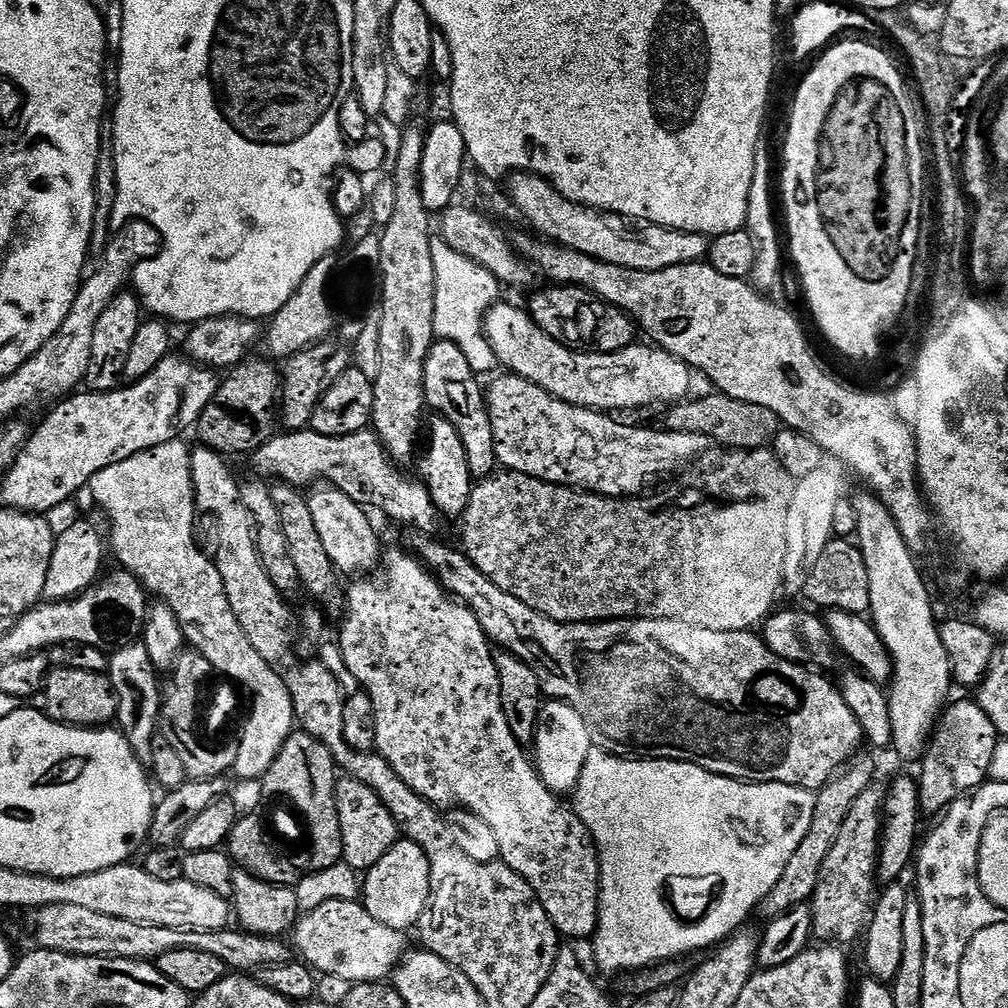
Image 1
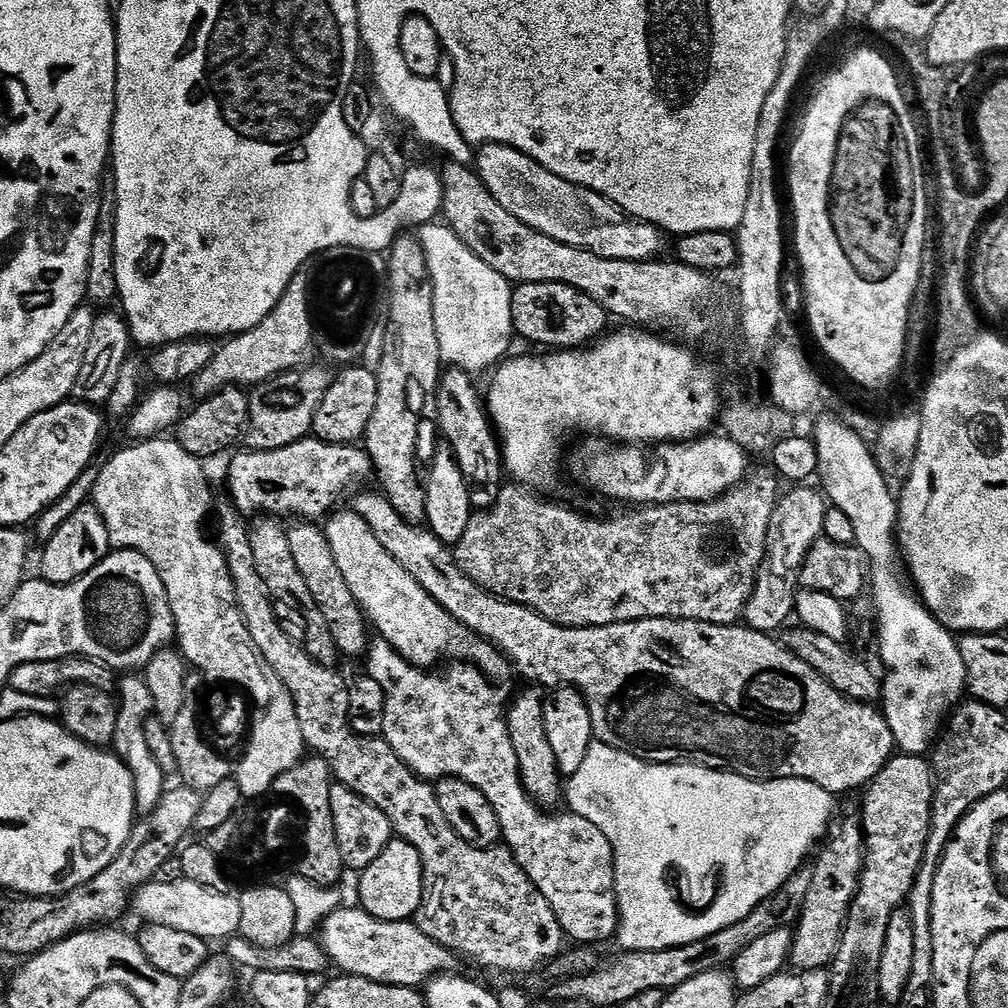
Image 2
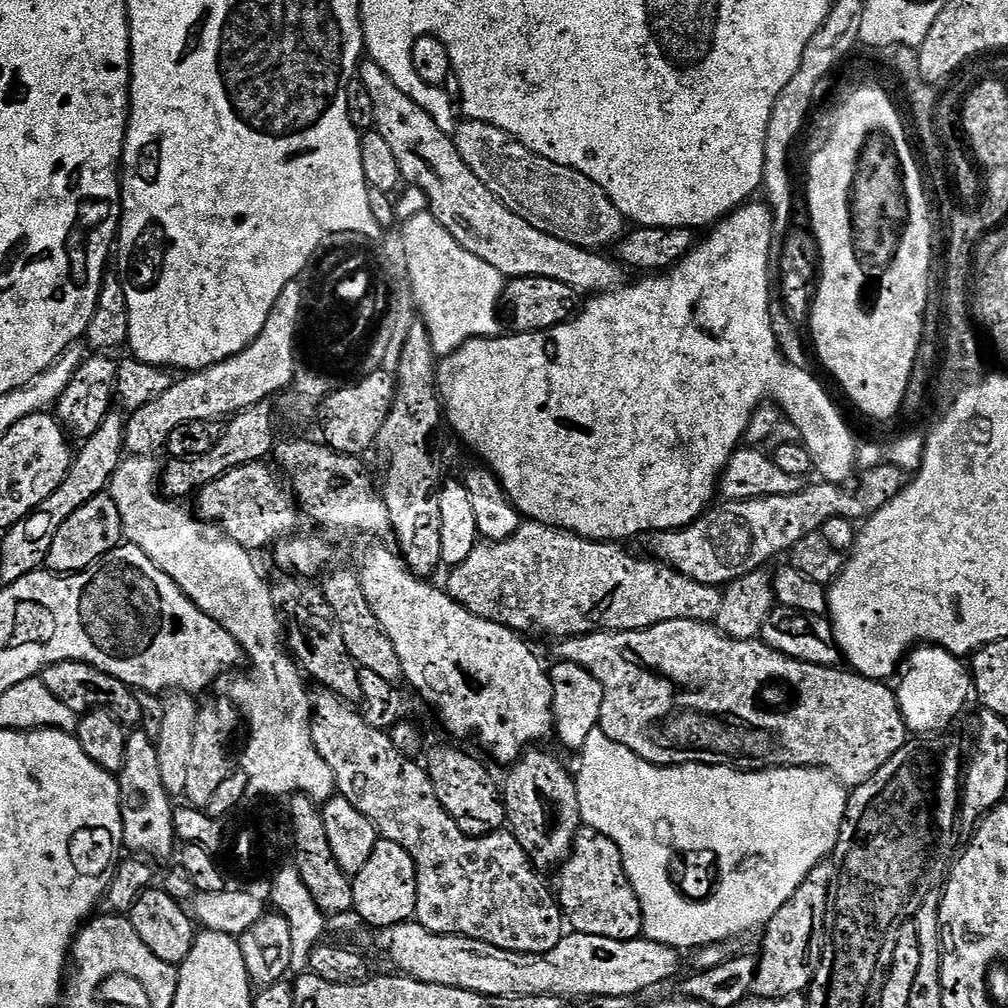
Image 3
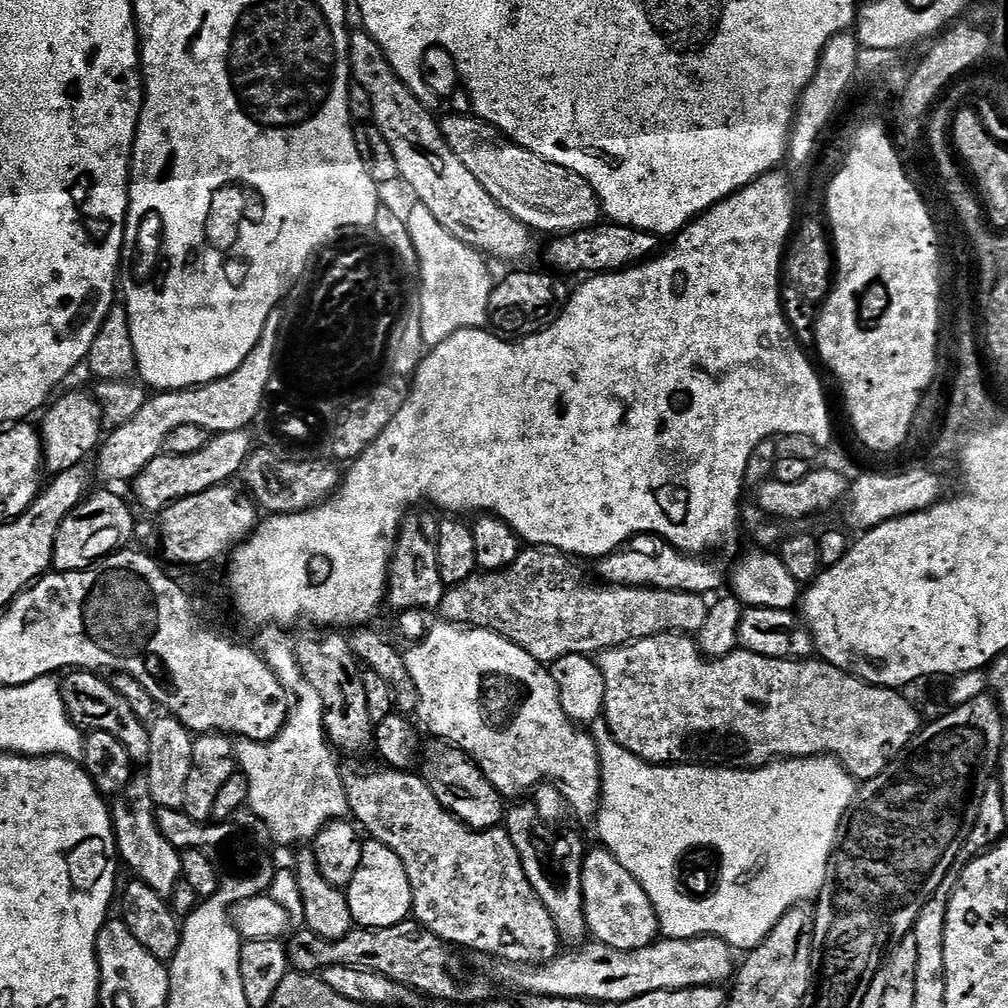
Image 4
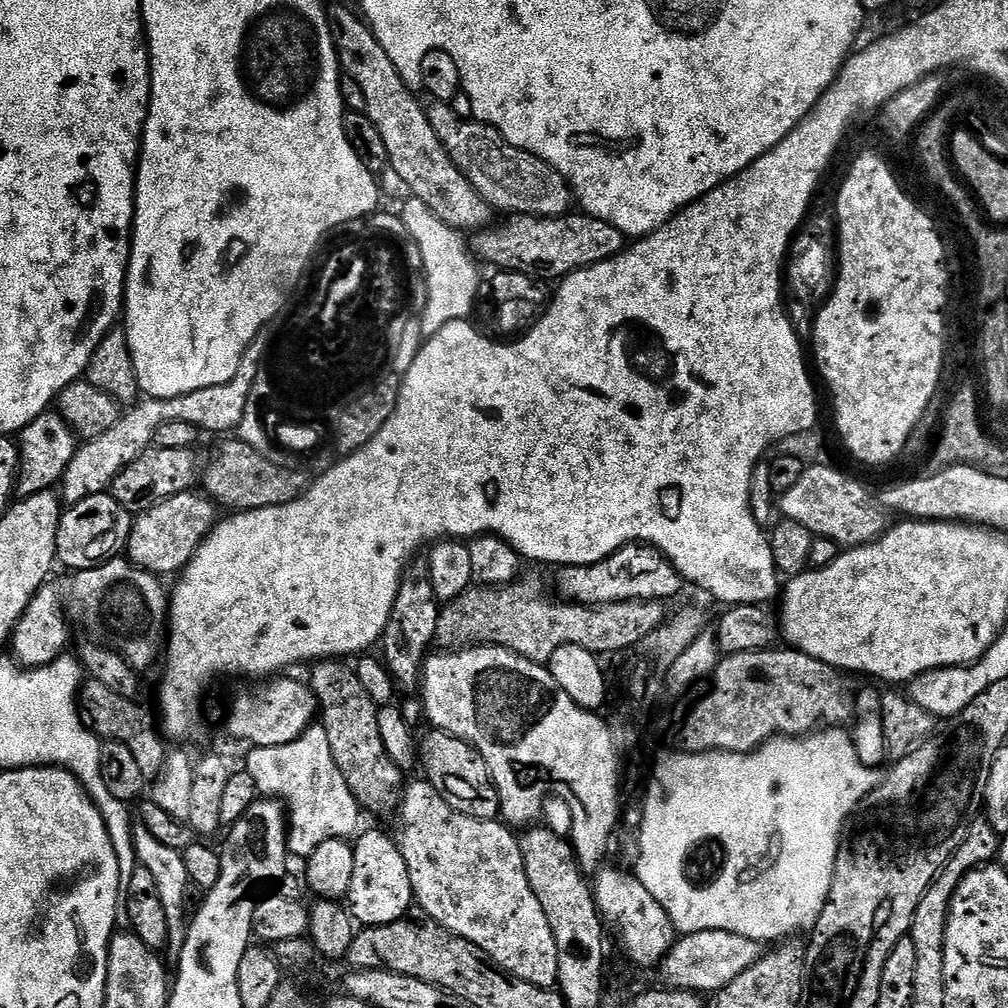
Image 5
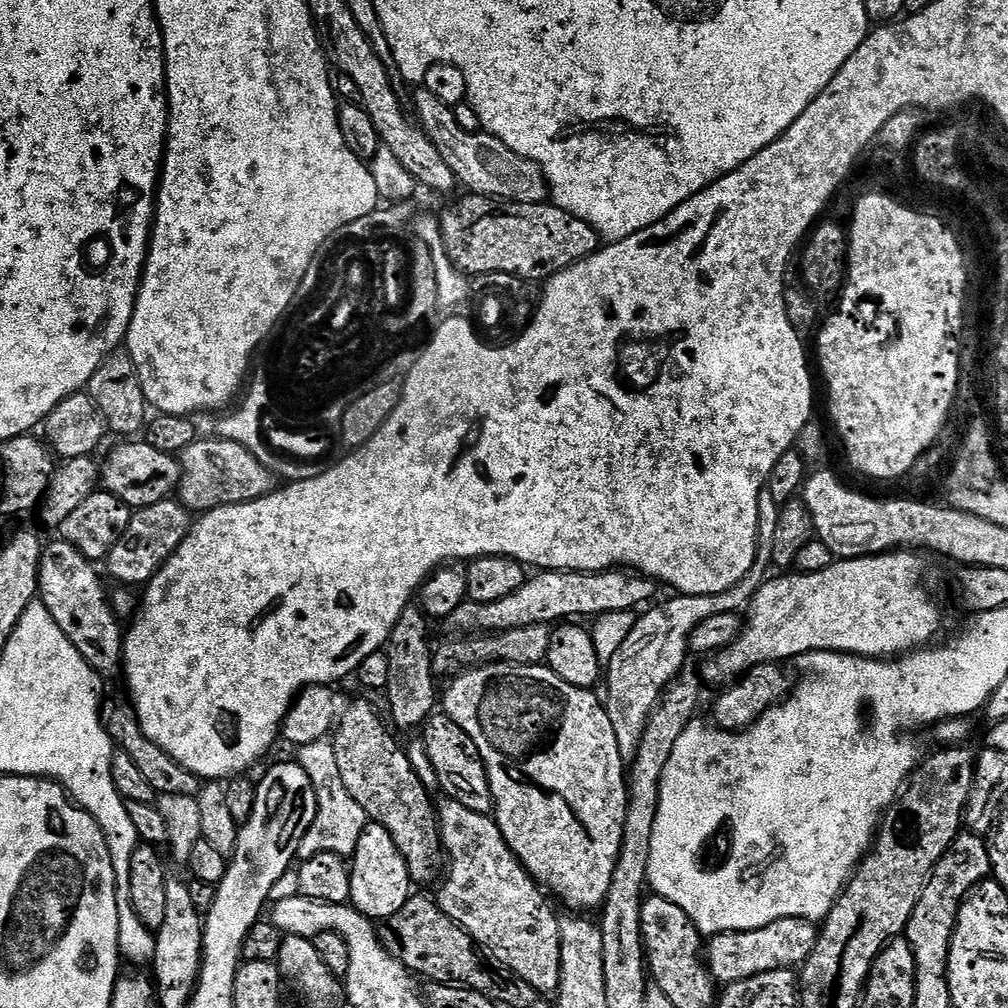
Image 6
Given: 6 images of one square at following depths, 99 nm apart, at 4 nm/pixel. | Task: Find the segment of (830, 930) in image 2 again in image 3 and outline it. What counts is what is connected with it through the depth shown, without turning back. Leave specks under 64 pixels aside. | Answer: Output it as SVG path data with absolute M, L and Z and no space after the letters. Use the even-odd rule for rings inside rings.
M825 862L806 874L806 882L794 890L790 902L770 918L762 932L762 947L756 961L754 992L762 1000L778 1000L807 993L812 979L824 962L826 933L824 923L828 913L828 897L836 878L835 867Z

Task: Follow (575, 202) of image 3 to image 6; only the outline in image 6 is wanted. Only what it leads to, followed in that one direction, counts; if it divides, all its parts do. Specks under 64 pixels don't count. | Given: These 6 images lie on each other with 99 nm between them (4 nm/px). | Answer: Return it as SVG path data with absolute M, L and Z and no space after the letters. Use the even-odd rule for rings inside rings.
M422 86L417 87L415 92L417 112L415 115L422 125L424 133L430 138L430 142L434 142L434 146L438 146L438 154L442 154L442 158L446 158L446 166L450 166L450 170L461 185L465 184L468 187L465 189L469 193L478 196L493 196L496 200L509 200L519 204L543 204L549 199L548 184L537 164L522 158L522 154L514 154L514 150L510 150L510 146L506 146L506 142L502 142L489 132L481 130L476 133L467 133L458 126L453 109L448 108L446 102L438 102L438 98L434 98L434 94L430 94Z

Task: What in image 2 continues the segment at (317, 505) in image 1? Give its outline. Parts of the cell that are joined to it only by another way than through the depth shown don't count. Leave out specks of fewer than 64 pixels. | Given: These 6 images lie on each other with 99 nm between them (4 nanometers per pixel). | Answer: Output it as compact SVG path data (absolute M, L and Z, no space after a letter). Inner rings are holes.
M355 510L339 512L327 521L328 526L326 524L334 561L342 570L358 606L367 617L367 623L375 631L377 628L380 631L377 633L390 642L396 652L405 656L411 664L425 670L436 666L443 656L456 656L452 658L463 658L475 664L493 682L501 682L511 674L513 665L508 656L495 644L481 638L465 624L457 622L436 602L405 570L402 562L398 562L398 558L394 558L394 554L382 546L374 530Z

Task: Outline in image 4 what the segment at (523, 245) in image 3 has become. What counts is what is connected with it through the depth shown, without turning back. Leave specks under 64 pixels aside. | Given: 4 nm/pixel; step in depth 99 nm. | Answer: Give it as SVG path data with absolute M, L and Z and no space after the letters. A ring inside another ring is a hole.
M353 31L348 37L348 61L352 67L352 80L361 84L370 94L371 123L376 124L378 130L382 130L382 138L390 142L390 150L394 150L394 162L398 162L399 179L405 180L412 187L415 199L424 204L454 238L483 253L485 257L492 260L526 259L532 252L533 229L514 218L514 214L510 214L502 206L498 206L498 202L494 202L494 198L486 194L482 182L478 182L478 178L474 178L474 174L470 174L470 170L462 166L462 158L458 158L458 154L450 150L437 117L415 97L407 88L406 82L395 73L394 66L390 66L382 46L378 46L378 42L374 42L374 38L368 32Z

